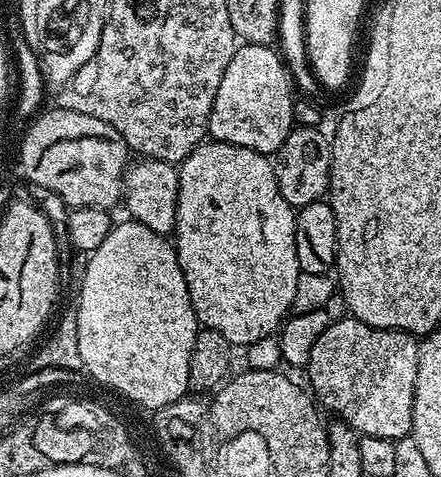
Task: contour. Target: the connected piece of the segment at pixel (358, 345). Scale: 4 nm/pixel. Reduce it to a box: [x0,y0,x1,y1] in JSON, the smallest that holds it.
[304,317,419,441]

